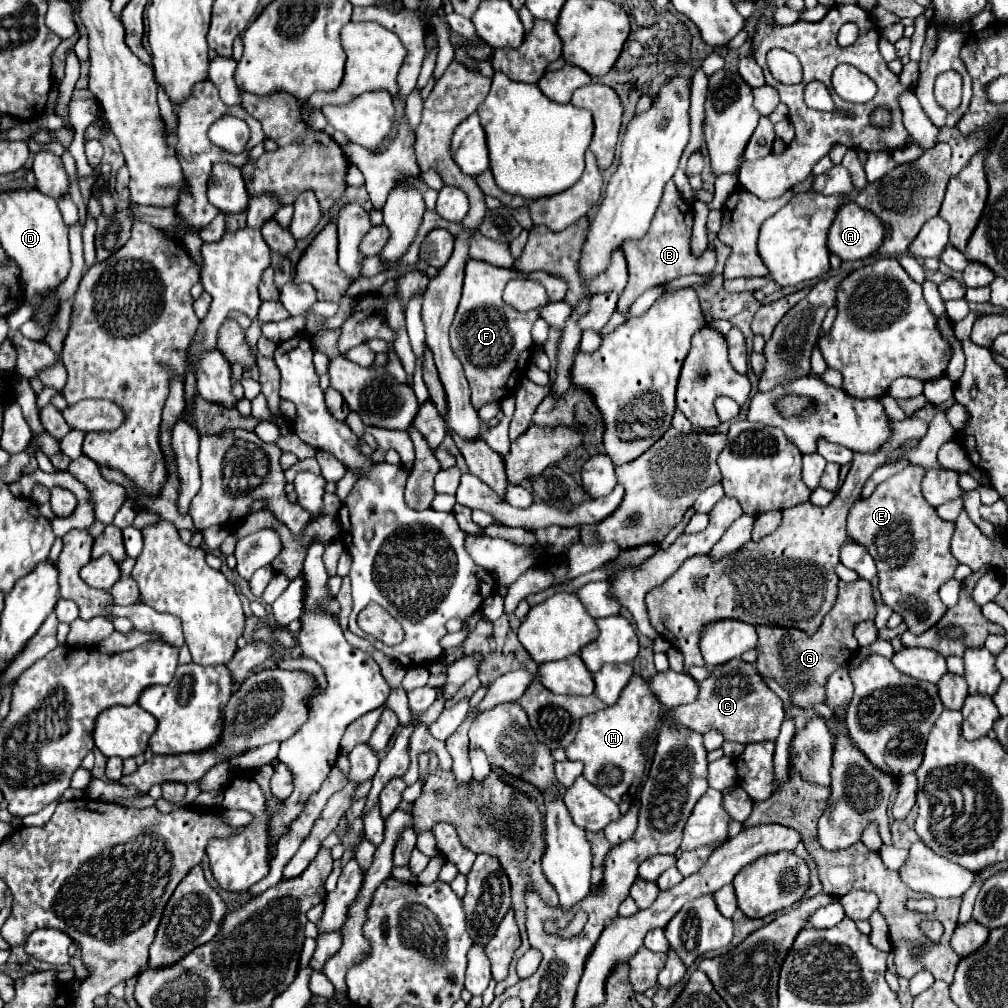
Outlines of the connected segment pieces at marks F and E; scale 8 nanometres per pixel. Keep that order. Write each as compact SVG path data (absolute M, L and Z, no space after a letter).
M474 259L466 263L464 291L462 291L462 299L460 299L454 323L450 327L450 343L454 353L464 365L464 373L472 391L472 405L476 409L480 409L490 401L498 401L502 397L512 395L516 381L522 375L522 367L528 367L528 361L532 355L530 351L534 351L534 341L530 331L534 321L538 319L538 311L520 313L520 311L508 309L502 301L504 285L510 279L518 279L518 277L530 277L540 281L546 287L550 301L562 301L566 297L568 283L564 281L564 277L552 277L550 273L522 275L516 269L502 269Z
M908 465L898 475L880 483L868 499L858 499L856 505L852 505L852 509L848 513L848 535L854 541L862 543L868 549L868 553L872 555L872 559L876 561L878 579L880 579L878 589L880 589L882 601L892 611L896 611L904 617L908 631L912 631L914 635L922 635L924 631L928 631L932 625L936 625L944 617L946 607L938 597L938 589L942 583L946 583L948 579L954 577L954 571L958 567L958 561L952 557L952 553L948 549L954 523L940 519L936 509L926 503L926 499L922 497L922 491L920 491L920 477L922 477L920 465Z

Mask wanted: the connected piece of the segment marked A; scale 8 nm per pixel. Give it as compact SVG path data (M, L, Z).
M844 203L828 229L828 249L842 261L866 259L884 239L882 223L856 203Z

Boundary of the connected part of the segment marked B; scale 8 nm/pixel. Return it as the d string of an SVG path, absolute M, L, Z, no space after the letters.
M668 181L648 233L640 241L626 241L622 245L622 251L624 251L626 261L628 261L628 275L630 277L628 277L628 285L624 287L624 291L620 293L620 299L618 299L618 309L620 311L630 309L630 305L646 289L650 289L654 285L668 283L668 281L672 281L676 277L682 277L682 275L692 275L692 273L710 275L714 271L716 253L712 249L706 249L702 253L702 257L698 257L698 259L692 253L692 249L690 249L692 227L694 227L694 207L692 207L692 203L684 201L680 191L676 189L674 181Z

